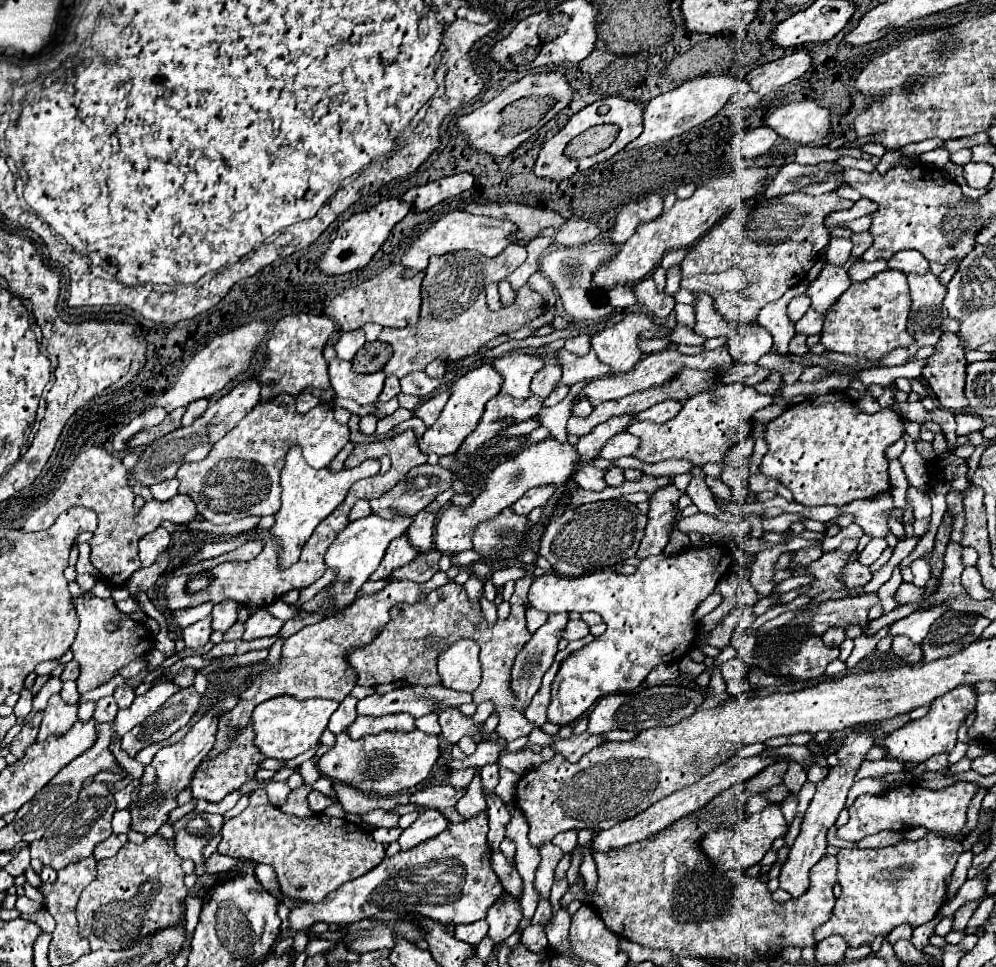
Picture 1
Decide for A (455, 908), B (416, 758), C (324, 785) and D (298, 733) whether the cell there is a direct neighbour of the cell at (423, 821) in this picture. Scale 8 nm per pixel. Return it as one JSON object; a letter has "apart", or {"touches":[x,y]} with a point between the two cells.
{"A":{"touches":[426,839]},"B":"apart","C":"apart","D":"apart"}

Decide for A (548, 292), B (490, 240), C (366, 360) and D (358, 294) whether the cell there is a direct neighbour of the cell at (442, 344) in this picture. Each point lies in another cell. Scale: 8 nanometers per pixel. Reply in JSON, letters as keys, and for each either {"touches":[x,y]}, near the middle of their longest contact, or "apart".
{"A":{"touches":[538,293]},"B":{"touches":[469,250]},"C":{"touches":[391,349]},"D":{"touches":[419,312]}}

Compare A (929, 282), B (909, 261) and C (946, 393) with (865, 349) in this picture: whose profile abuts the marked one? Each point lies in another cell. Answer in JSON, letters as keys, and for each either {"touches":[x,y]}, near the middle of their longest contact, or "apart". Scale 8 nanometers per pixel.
{"A":{"touches":[909,310]},"B":{"touches":[898,270]},"C":"apart"}

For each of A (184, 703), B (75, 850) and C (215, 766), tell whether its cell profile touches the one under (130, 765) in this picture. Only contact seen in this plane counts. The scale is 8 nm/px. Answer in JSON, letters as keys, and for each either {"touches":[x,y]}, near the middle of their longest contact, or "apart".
{"A":{"touches":[125,751]},"B":{"touches":[109,790]},"C":"apart"}

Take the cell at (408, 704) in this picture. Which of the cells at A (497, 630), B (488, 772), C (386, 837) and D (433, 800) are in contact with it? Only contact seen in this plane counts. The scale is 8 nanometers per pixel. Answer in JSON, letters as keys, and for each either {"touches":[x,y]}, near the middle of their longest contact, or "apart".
{"A":{"touches":[425,685]},"B":"apart","C":"apart","D":"apart"}

